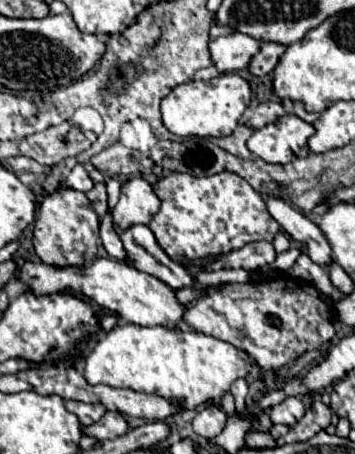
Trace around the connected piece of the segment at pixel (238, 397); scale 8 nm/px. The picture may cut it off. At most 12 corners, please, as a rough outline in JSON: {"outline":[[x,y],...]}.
{"outline":[[239,378],[231,385],[237,414],[245,410],[247,382]]}

